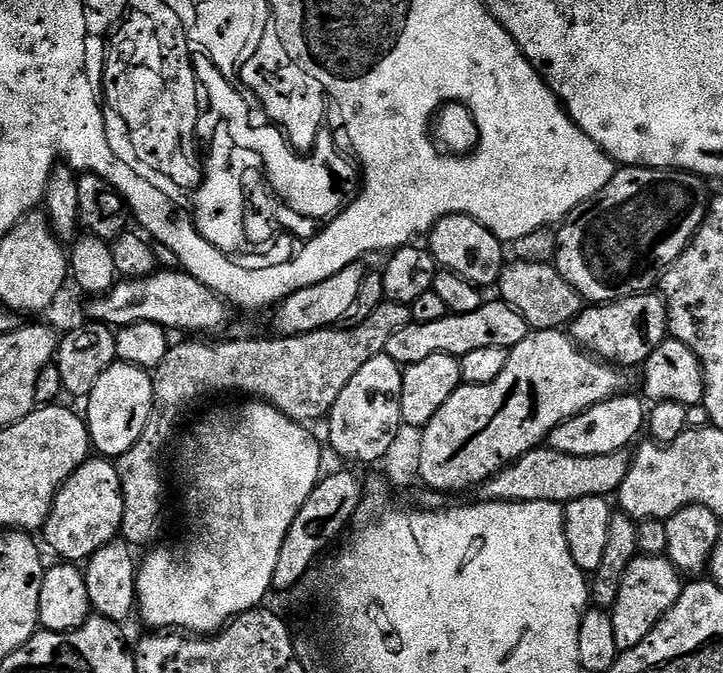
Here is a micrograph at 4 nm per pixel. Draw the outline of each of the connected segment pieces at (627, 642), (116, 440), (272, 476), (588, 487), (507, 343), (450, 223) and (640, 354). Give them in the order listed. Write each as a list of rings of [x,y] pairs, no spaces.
[[[638,554],[626,566],[626,574],[622,574],[622,582],[618,586],[618,598],[610,609],[614,622],[614,642],[618,642],[621,652],[629,652],[656,623],[664,617],[678,602],[686,587],[682,574],[669,562],[667,555],[646,556]]]
[[[115,363],[104,371],[102,378],[94,382],[94,390],[86,398],[88,412],[86,423],[88,439],[91,447],[96,448],[101,457],[115,458],[126,454],[138,438],[142,438],[142,430],[146,430],[146,422],[150,422],[150,410],[154,406],[154,386],[152,372],[146,368]]]
[[[248,398],[240,403],[244,404],[236,404],[233,408],[220,408],[217,412],[210,413],[201,424],[194,425],[185,434],[184,441],[180,444],[180,453],[177,454],[176,460],[180,463],[180,492],[184,495],[184,512],[188,515],[188,533],[185,534],[181,544],[172,544],[169,548],[153,547],[147,553],[149,556],[139,561],[136,573],[138,616],[152,627],[149,629],[183,630],[188,634],[215,634],[225,624],[229,624],[235,616],[249,612],[252,608],[261,607],[267,601],[264,599],[272,592],[274,566],[282,550],[282,541],[286,539],[286,530],[290,530],[290,522],[298,518],[298,510],[306,506],[306,498],[310,498],[317,482],[322,479],[320,444],[304,429],[307,427],[301,421],[290,419],[286,414],[278,411],[273,404],[266,404],[263,400]]]
[[[541,446],[530,450],[514,463],[507,464],[502,471],[494,474],[478,489],[479,499],[487,502],[497,500],[507,504],[522,502],[550,502],[565,505],[574,502],[574,498],[605,498],[619,493],[622,478],[630,468],[632,452],[625,450],[614,454],[594,454],[593,456],[575,456],[562,454],[550,446]]]
[[[493,298],[470,314],[449,314],[438,318],[438,322],[425,324],[410,323],[390,337],[384,352],[394,358],[396,364],[407,366],[422,362],[422,358],[430,358],[430,354],[450,354],[459,358],[470,354],[470,350],[487,350],[490,346],[502,346],[511,350],[518,346],[518,342],[522,342],[522,338],[528,336],[529,331],[528,323],[522,318],[522,314],[518,314],[518,310],[499,298]]]
[[[450,214],[438,221],[426,237],[426,247],[443,271],[458,274],[458,278],[466,278],[466,282],[478,285],[481,290],[488,290],[491,284],[493,287],[499,281],[506,263],[502,241],[486,230],[486,226],[462,214]]]
[[[656,294],[631,296],[610,304],[592,304],[576,315],[570,325],[570,335],[578,347],[613,366],[640,366],[669,335],[668,308]]]

